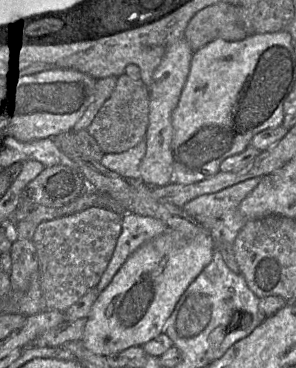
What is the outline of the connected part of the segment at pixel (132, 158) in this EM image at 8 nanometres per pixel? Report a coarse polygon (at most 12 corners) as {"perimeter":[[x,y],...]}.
{"perimeter":[[145,137],[122,153],[104,154],[105,168],[128,179],[140,179]]}

